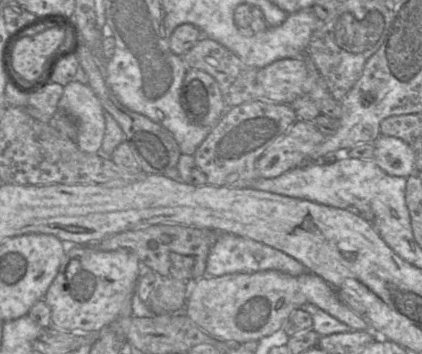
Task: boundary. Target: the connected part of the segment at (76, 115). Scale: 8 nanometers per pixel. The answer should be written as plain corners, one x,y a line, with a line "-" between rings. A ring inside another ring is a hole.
77,81
66,84
58,102
58,111
75,120
75,142
82,151
103,155
100,149
105,134
105,110
88,85

